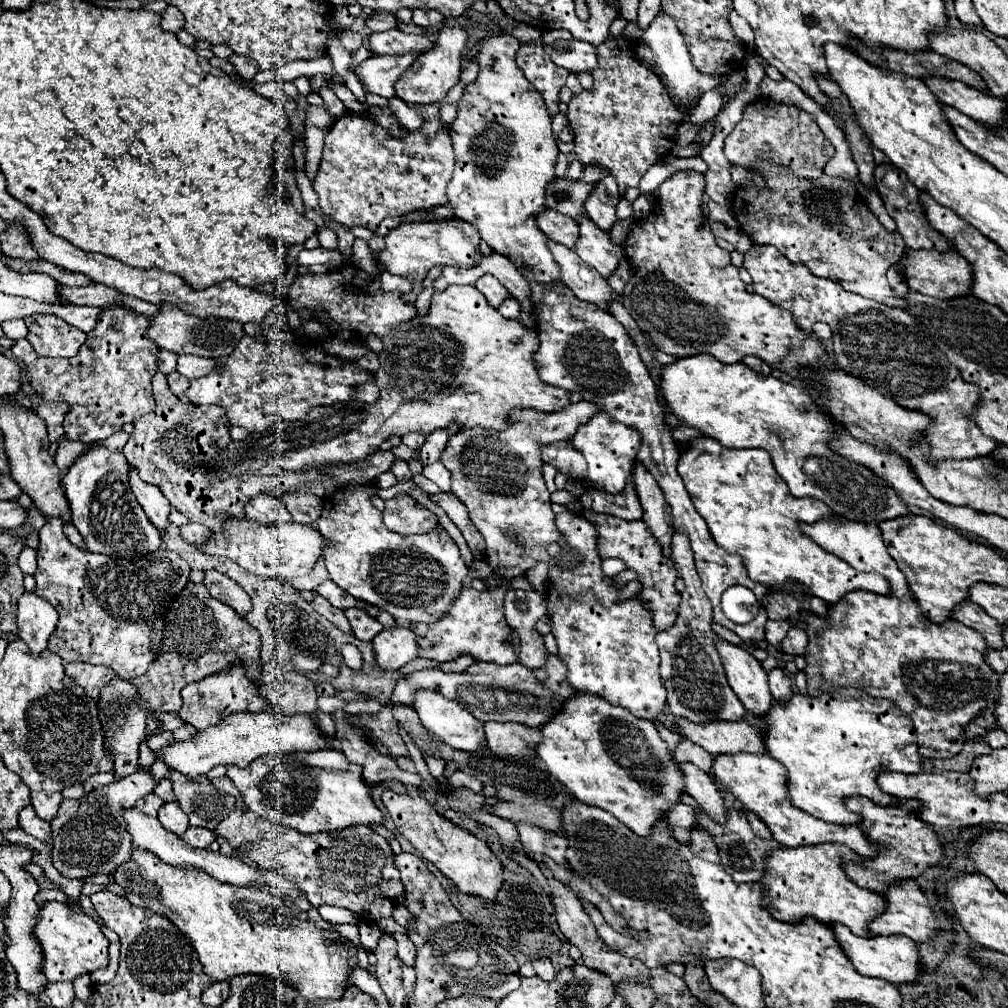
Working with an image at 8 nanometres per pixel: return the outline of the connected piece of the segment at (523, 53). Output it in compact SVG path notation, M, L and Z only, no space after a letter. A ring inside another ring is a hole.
M532 40L530 44L520 46L516 52L516 64L524 72L528 82L544 96L548 114L550 118L554 118L558 114L560 88L566 86L570 72L566 72L566 68L558 68L550 60L550 56L546 56L542 40Z

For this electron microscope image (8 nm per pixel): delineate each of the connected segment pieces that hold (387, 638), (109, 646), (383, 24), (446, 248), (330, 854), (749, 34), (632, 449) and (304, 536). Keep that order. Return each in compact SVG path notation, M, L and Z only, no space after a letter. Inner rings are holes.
M384 628L372 640L376 664L382 670L400 670L418 656L418 644L408 628Z
M52 520L52 522L46 522L44 526L42 526L42 530L40 530L40 548L38 548L38 570L36 570L36 574L34 574L34 580L36 580L36 590L34 590L34 594L38 594L40 598L44 598L44 600L48 600L54 608L56 608L56 612L58 612L58 618L60 618L60 622L58 622L58 626L56 626L56 632L54 632L54 640L50 640L50 652L54 652L54 654L58 654L58 656L62 656L62 660L64 660L64 664L68 664L68 662L88 662L88 664L102 664L102 666L106 666L106 668L110 668L110 670L114 670L120 678L136 678L136 676L142 676L146 670L148 670L148 666L156 660L156 656L158 656L158 652L160 652L160 646L162 646L162 638L164 638L164 624L166 624L166 610L170 608L170 604L172 604L172 600L184 590L184 586L188 584L188 576L190 576L190 566L188 566L188 562L186 560L182 560L176 552L172 552L172 550L168 550L166 546L160 546L158 550L154 550L154 552L150 552L150 554L146 554L146 556L142 556L142 558L134 558L134 560L126 560L126 558L112 558L112 556L106 556L106 554L92 554L92 552L84 552L84 550L80 550L80 548L76 548L76 546L72 546L70 542L68 542L68 538L64 536L64 532L62 532L62 520Z
M376 10L370 18L366 18L366 26L368 26L372 32L386 32L386 30L398 28L398 26L400 26L400 20L398 20L392 12Z
M458 218L442 222L410 222L400 224L386 236L386 250L380 254L378 264L384 264L390 274L410 278L412 282L424 280L434 266L460 266L470 268L480 262L480 234L478 230Z
M228 778L214 780L214 786L236 798L234 812L216 828L216 834L226 838L234 850L242 848L244 844L252 844L252 850L246 854L260 868L274 870L302 888L314 908L322 904L348 908L366 922L392 916L394 900L404 894L404 886L400 882L398 870L394 868L394 852L386 838L376 834L372 828L346 828L346 832L320 832L318 836L302 836L298 830L268 822L248 810L242 796Z
M732 11L729 17L729 22L735 35L742 40L746 49L749 51L755 50L754 33L746 20L740 17L735 11Z
M600 412L598 416L590 418L588 424L578 428L578 432L572 438L572 444L584 454L588 462L588 480L598 490L604 490L608 494L618 494L624 490L626 480L630 480L636 454L640 448L640 440L642 436L638 434L638 430L628 428L626 424L606 416L606 412Z
M244 518L244 520L226 520L224 528L226 532L222 532L220 536L212 534L210 540L204 546L200 546L200 550L212 556L228 558L238 566L242 566L244 570L264 578L268 576L268 578L292 580L298 576L306 576L314 568L326 546L326 538L318 530L294 522L280 528L262 528L252 520Z

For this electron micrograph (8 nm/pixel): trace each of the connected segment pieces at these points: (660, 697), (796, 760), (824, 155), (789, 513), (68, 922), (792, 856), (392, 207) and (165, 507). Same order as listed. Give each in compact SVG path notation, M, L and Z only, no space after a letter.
M562 512L556 526L564 540L584 560L578 568L550 568L548 582L548 614L554 622L552 634L558 642L558 658L568 666L568 682L578 692L602 696L614 706L622 706L638 718L654 718L664 712L666 688L658 676L656 630L650 612L634 598L616 604L620 588L612 586L612 578L602 574L602 560L596 550L596 528L584 516Z
M826 688L820 698L794 692L784 706L774 702L762 720L766 722L766 752L788 768L792 802L832 824L856 826L862 822L860 814L844 806L844 800L852 796L864 796L884 806L898 804L898 798L882 792L876 784L880 772L922 772L922 756L910 716L890 700L870 698L856 688Z
M758 98L744 106L742 120L734 126L732 134L724 140L724 154L730 162L748 166L760 160L790 168L792 174L814 180L822 176L824 164L834 156L834 146L824 138L812 114L772 100Z
M696 438L690 444L692 448L680 454L680 464L678 464L678 472L686 484L686 490L690 492L690 498L698 514L706 520L716 544L726 552L732 552L732 554L738 552L746 568L750 570L750 578L754 582L764 584L772 590L782 590L784 584L790 580L800 582L804 592L822 598L826 604L838 602L844 594L852 590L866 590L866 592L884 594L884 596L890 594L890 584L886 582L884 576L854 570L850 564L826 552L812 538L802 534L800 522L828 520L832 516L832 510L826 504L822 504L818 498L790 496L786 482L774 472L774 466L770 464L770 454L766 454L762 448L730 450L712 438Z
M46 902L40 908L36 936L44 950L42 972L50 982L74 982L82 974L90 974L108 966L108 938L100 932L98 924L86 914L78 914L60 902Z
M820 844L820 846L800 846L782 848L774 856L766 858L764 874L764 906L780 922L802 922L804 918L816 918L822 924L844 924L858 936L870 934L870 920L886 910L886 898L882 894L858 888L844 872L844 862L854 860L862 864L864 860L846 848L844 844Z
M346 112L338 116L324 138L324 156L312 184L318 194L320 210L336 224L376 230L378 224L388 216L404 216L416 210L428 210L446 204L446 186L452 180L454 170L454 150L450 134L446 134L444 130L438 130L434 138L426 134L414 138L414 134L422 134L422 130L408 132L404 138L394 138L370 114Z
M132 468L130 486L132 486L132 492L134 492L138 504L146 512L148 520L156 526L156 530L160 532L160 536L164 536L166 534L166 528L170 524L168 522L170 504L168 504L166 496L162 496L162 492L156 486L146 484L142 478L138 478L138 470L136 468Z

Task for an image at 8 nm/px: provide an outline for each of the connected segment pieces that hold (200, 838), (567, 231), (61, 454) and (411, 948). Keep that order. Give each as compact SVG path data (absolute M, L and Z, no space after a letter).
M188 828L180 838L192 848L208 848L216 840L216 834L206 828Z
M554 210L542 212L538 216L538 226L550 240L564 244L566 248L574 248L580 236L576 220L570 220L568 216L562 216L560 212L554 212Z
M62 438L60 440L60 448L58 448L56 456L54 456L56 458L56 466L60 468L60 474L64 476L66 474L66 468L70 466L70 462L74 462L78 458L78 454L86 452L93 444L82 444L82 442L72 442L72 440Z
M394 934L394 938L398 942L398 956L400 956L400 960L406 966L412 968L414 960L416 960L416 946L414 946L414 942L408 936L404 936L404 934Z

